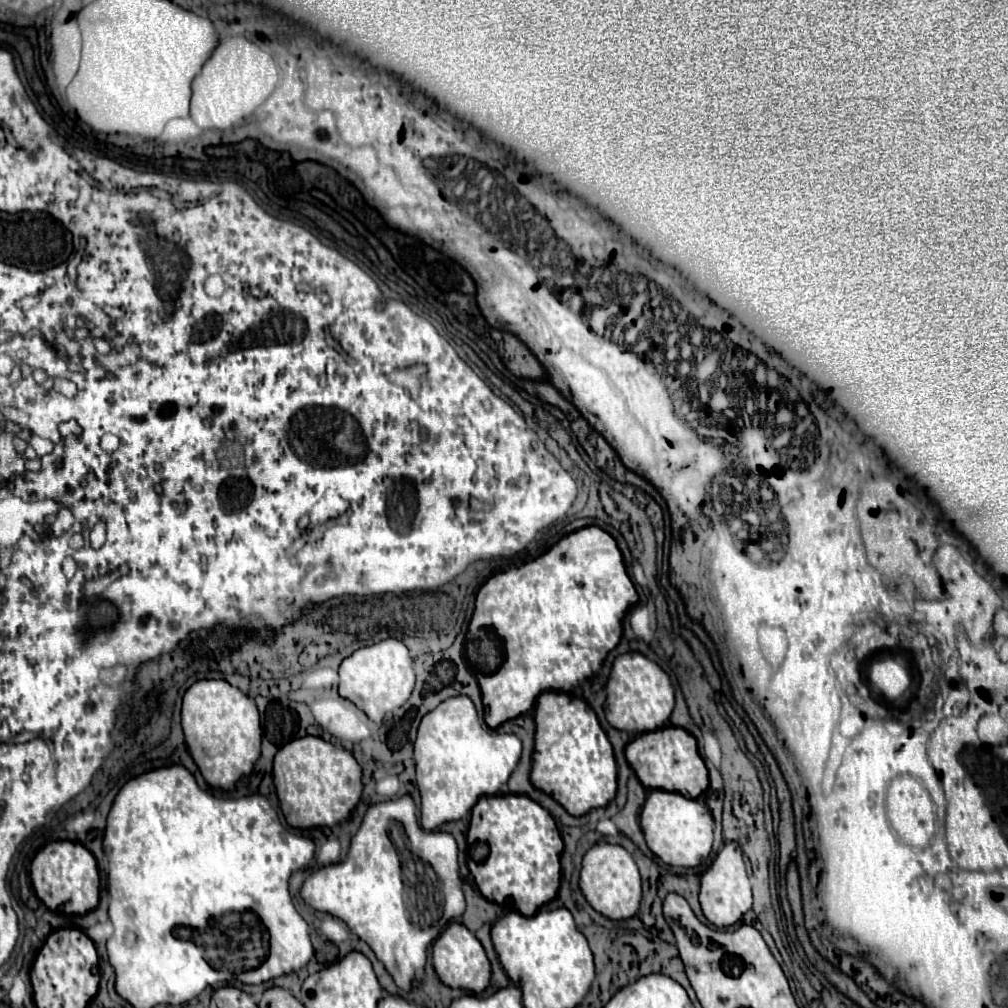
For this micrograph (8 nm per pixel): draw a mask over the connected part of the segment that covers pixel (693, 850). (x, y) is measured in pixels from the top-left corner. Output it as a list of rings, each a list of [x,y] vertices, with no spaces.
[[[655,789],[649,791],[639,819],[647,847],[663,863],[675,867],[697,867],[709,857],[713,845],[713,815],[705,803],[683,797],[679,793]]]

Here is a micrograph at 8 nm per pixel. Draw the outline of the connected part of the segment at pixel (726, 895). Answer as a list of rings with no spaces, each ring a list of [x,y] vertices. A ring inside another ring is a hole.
[[[727,843],[713,865],[703,873],[701,877],[701,893],[699,893],[699,903],[703,909],[703,915],[717,927],[729,927],[737,923],[753,905],[753,895],[751,895],[751,883],[745,871],[743,863],[743,853],[737,843]]]

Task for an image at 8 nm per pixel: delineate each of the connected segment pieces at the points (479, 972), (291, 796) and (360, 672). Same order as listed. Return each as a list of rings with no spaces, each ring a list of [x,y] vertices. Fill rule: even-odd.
[[[451,923],[443,931],[443,935],[435,941],[433,965],[435,965],[435,971],[441,979],[441,983],[445,983],[447,987],[455,987],[455,989],[461,987],[461,989],[471,991],[471,993],[483,993],[489,987],[491,963],[485,955],[485,949],[479,943],[479,939],[461,923]]]
[[[301,737],[283,745],[273,763],[273,781],[281,811],[291,827],[333,827],[343,823],[361,799],[361,767],[353,753],[339,749],[321,737]]]
[[[385,639],[371,647],[363,647],[347,657],[339,667],[339,695],[353,701],[371,721],[381,721],[385,713],[391,713],[405,705],[415,687],[413,659],[407,647],[397,639]]]

